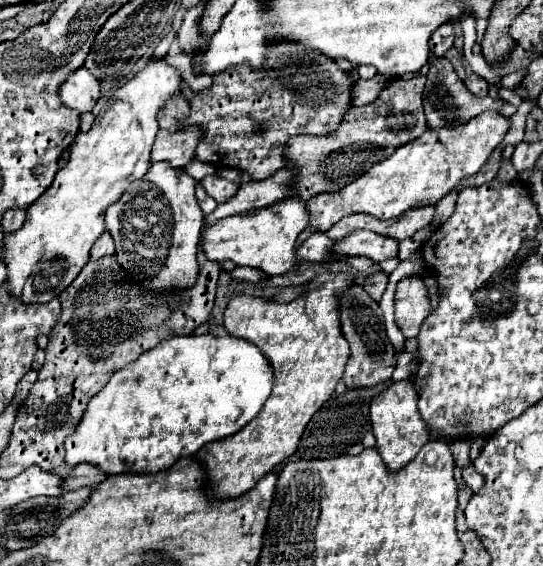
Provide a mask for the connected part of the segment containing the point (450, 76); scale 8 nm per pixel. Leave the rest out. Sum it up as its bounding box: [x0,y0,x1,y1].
[424,54,502,128]

